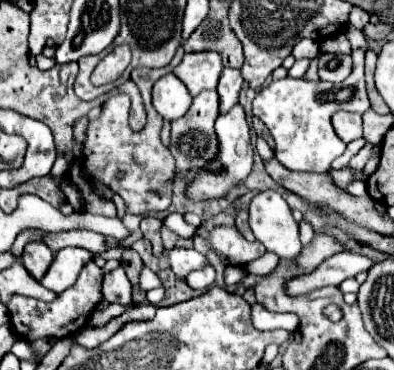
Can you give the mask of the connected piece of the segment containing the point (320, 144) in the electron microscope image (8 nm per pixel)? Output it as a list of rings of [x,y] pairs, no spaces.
[[[363,48],[353,50],[353,72],[349,78],[345,78],[341,84],[331,84],[331,82],[307,82],[305,78],[283,78],[277,82],[271,82],[267,88],[263,88],[255,100],[253,100],[253,114],[263,120],[263,124],[269,128],[269,132],[275,138],[275,158],[287,166],[289,170],[301,170],[301,172],[327,172],[337,156],[345,152],[345,144],[341,138],[335,134],[331,126],[331,114],[335,110],[349,110],[363,114],[371,108],[369,98],[367,98],[367,88],[365,88],[365,76],[363,76]]]

